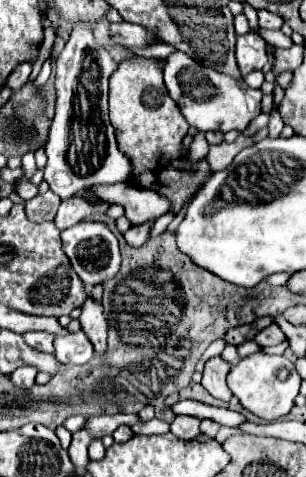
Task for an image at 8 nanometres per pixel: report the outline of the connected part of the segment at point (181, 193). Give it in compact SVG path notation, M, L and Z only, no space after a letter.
M131 57L119 65L109 81L109 121L115 129L119 151L131 161L131 185L157 191L171 201L169 211L177 215L209 179L211 167L207 159L193 163L189 149L183 149L189 123L163 85L159 59Z

